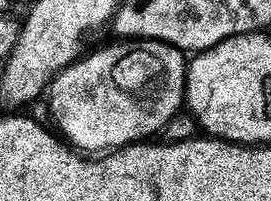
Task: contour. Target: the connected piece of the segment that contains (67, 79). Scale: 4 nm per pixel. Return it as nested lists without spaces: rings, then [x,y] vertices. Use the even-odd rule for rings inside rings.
[[[126,39],[108,44],[110,51],[126,51],[126,55],[114,55],[114,59],[110,59],[110,77],[100,75],[98,63],[92,63],[85,56],[59,71],[46,90],[46,102],[59,134],[84,153],[108,153],[147,140],[167,124],[164,119],[150,119],[154,107],[146,107],[146,103],[154,103],[154,99],[138,99],[138,67],[134,67],[134,63],[138,63],[134,55],[138,55],[142,47],[158,47],[158,40]],[[126,59],[130,59],[130,67],[126,67]]]

